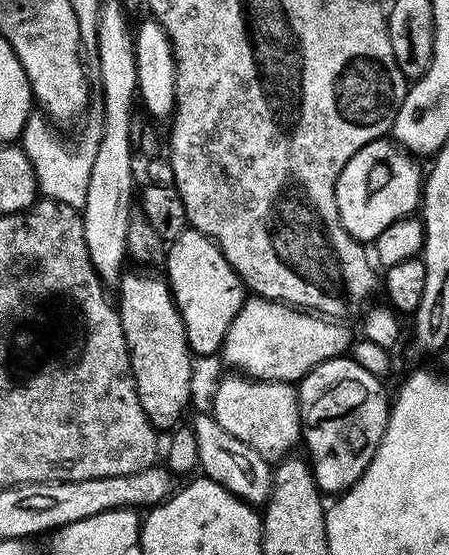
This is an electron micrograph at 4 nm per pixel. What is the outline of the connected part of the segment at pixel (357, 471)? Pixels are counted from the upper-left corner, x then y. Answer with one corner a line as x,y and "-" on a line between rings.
357,359
323,360
299,381
302,440
308,443
307,459
321,493
343,494
357,484
388,428
390,396
380,385
381,377
366,370

